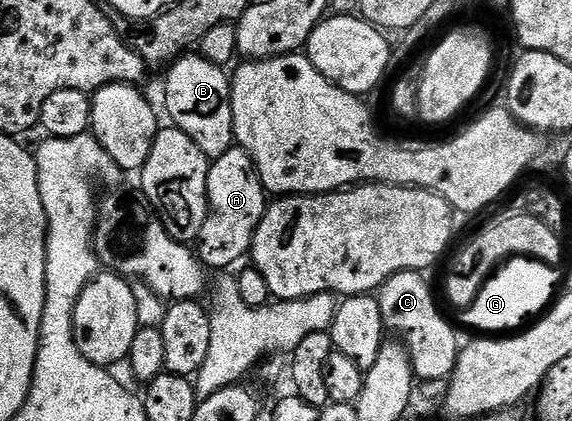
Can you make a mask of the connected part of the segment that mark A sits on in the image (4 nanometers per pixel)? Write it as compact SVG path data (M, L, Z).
M233 147L215 158L208 166L208 218L194 245L201 263L209 270L220 269L216 271L231 270L228 269L231 265L239 266L239 261L251 254L258 223L262 223L269 204L264 184L247 151Z

